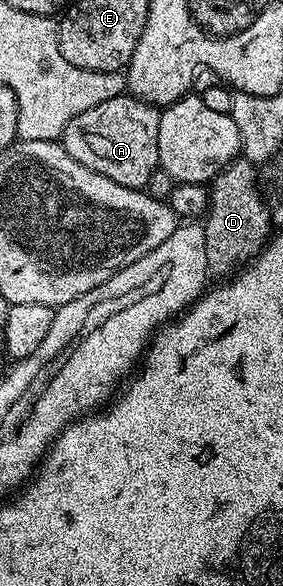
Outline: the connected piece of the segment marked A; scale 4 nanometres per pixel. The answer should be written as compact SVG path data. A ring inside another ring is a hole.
M132 94L107 98L107 102L75 114L75 118L60 129L59 143L75 162L87 166L87 170L103 174L103 178L111 178L111 182L119 182L119 186L144 189L152 172L159 167L158 115L154 105Z

